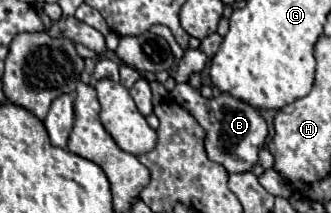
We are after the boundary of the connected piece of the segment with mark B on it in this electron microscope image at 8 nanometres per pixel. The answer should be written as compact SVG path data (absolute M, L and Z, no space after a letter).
M215 93L213 99L209 99L205 105L201 105L201 109L191 113L207 133L205 151L213 163L225 167L227 173L249 173L255 165L259 165L259 151L267 143L269 129L257 109L227 93Z

